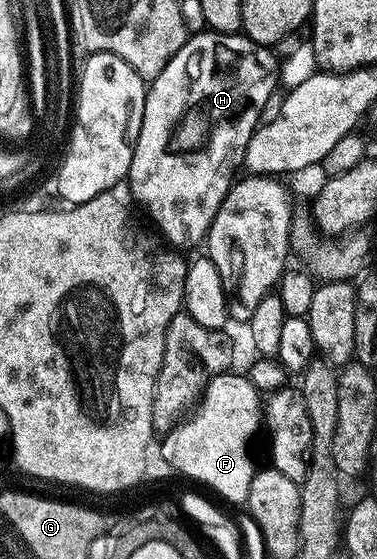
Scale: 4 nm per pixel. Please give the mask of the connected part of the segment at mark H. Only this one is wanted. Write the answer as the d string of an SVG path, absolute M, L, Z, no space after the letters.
M207 28L191 33L180 52L168 60L160 76L149 83L128 183L135 200L158 225L157 233L171 247L187 252L193 246L201 247L205 243L212 220L236 181L238 166L240 170L245 163L248 140L252 140L262 122L264 104L275 95L278 66L279 59L274 57L271 47L254 42L245 33L218 33Z

